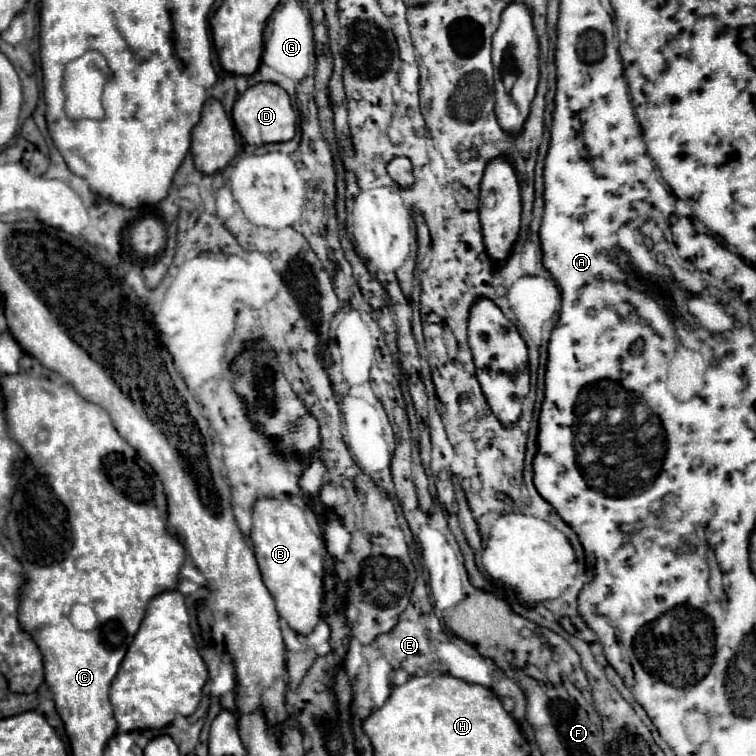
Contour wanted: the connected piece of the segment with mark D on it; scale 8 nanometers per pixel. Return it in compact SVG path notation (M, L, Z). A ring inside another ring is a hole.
M258 83L258 85L246 89L234 103L232 121L234 121L236 131L250 145L266 145L266 143L290 141L295 136L297 128L296 112L290 105L290 97L276 83Z

